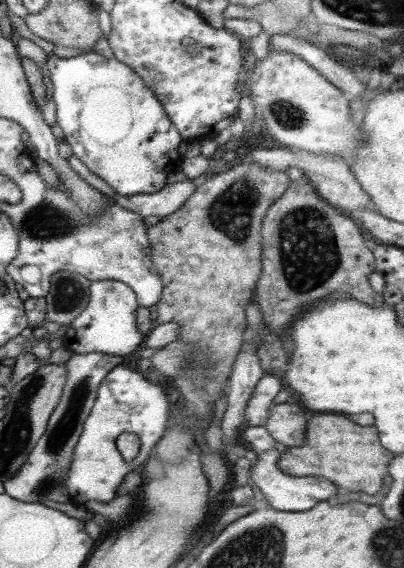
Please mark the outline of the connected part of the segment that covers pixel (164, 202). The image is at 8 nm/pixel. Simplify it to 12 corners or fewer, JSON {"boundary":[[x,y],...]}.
{"boundary":[[193,180],[166,183],[150,194],[110,199],[139,214],[166,216],[194,194]]}

